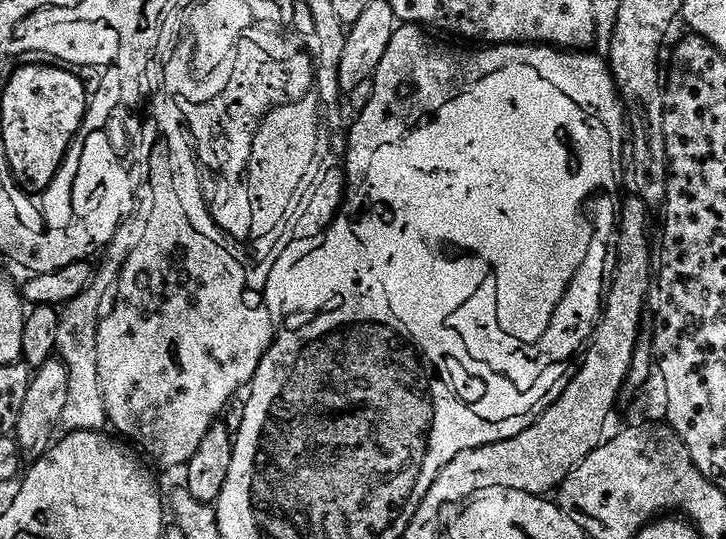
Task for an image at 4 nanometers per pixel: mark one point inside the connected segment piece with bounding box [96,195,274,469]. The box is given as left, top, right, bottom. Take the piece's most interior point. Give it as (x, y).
(178, 343)

